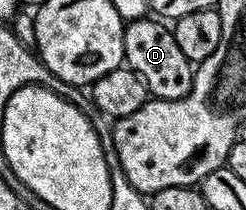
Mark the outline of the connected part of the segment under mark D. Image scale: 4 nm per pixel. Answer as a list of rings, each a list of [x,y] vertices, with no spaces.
[[[153,17],[128,20],[123,33],[123,53],[124,66],[131,68],[144,81],[152,98],[175,101],[187,97],[193,84],[195,67],[187,57],[183,57],[172,30],[164,22]]]

